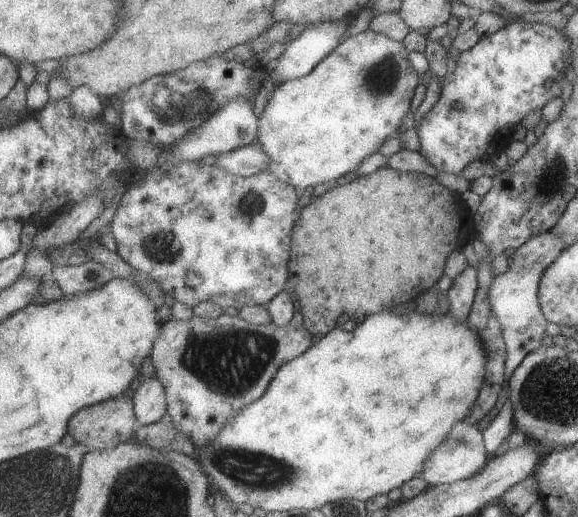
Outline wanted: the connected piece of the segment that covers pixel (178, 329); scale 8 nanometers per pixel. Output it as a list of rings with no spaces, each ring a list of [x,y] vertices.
[[[226,314],[217,319],[173,318],[163,324],[153,359],[166,387],[175,425],[199,447],[207,447],[239,411],[265,397],[287,363],[305,355],[317,341],[305,325],[295,327],[293,323],[259,325]]]

